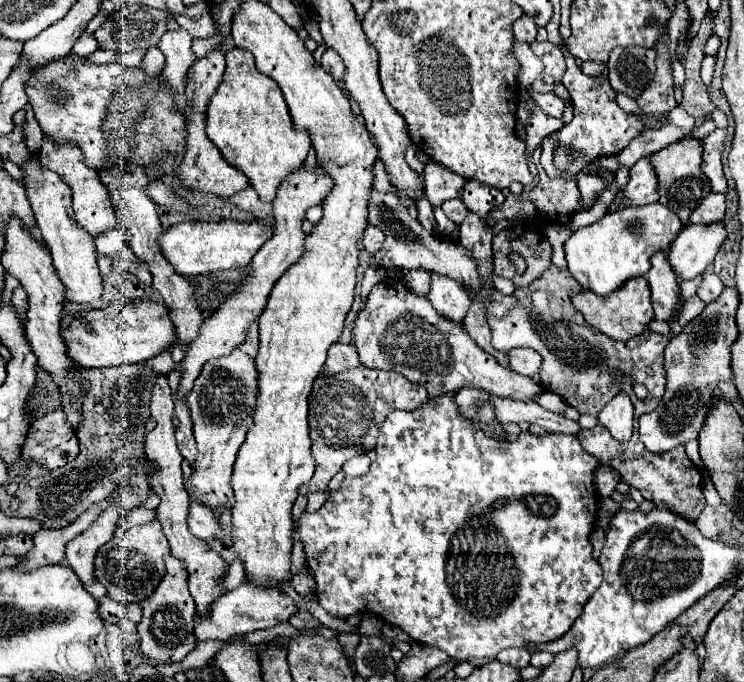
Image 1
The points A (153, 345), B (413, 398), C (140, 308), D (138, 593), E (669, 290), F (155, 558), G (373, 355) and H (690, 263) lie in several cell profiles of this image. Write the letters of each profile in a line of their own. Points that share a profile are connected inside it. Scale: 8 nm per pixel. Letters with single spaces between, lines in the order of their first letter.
A C
B
D F
E
G
H

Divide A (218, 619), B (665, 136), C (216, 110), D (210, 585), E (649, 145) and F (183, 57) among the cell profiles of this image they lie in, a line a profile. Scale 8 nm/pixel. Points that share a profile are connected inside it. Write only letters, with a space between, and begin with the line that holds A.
A
B E
C
D
F

